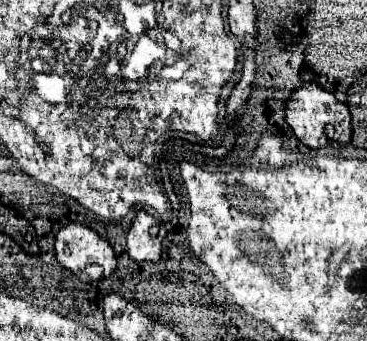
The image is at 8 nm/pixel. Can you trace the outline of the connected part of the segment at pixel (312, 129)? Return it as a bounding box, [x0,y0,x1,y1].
[285,82,351,150]

